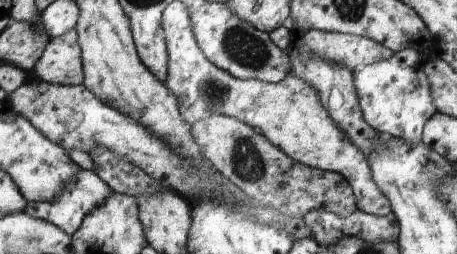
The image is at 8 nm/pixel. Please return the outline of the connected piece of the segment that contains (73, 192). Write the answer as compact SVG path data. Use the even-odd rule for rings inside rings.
M79 170L68 184L65 184L65 190L54 201L51 202L27 202L23 212L37 219L51 221L58 228L63 229L68 236L80 228L86 215L91 213L96 207L103 205L111 196L113 190L96 173L92 171Z

